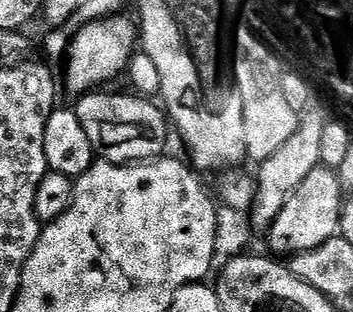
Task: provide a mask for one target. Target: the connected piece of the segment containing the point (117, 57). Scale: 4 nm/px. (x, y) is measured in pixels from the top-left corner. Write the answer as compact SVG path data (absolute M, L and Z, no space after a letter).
M121 16L101 18L82 27L72 39L66 54L68 62L68 90L75 96L95 91L103 82L112 82L127 71L138 46L138 26L135 21Z

